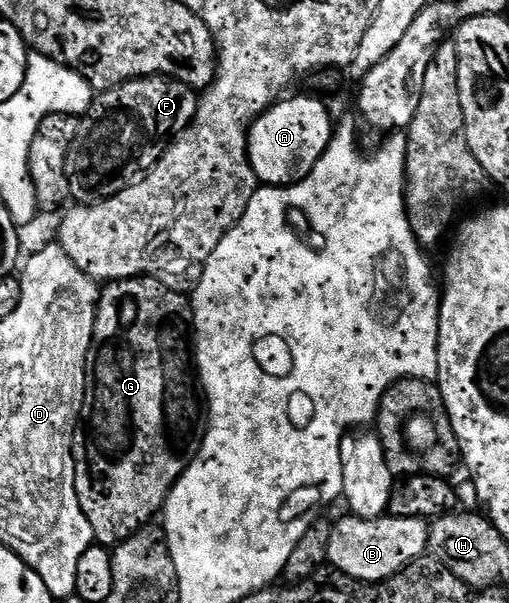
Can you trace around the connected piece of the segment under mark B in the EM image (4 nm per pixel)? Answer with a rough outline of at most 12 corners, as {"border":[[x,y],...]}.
{"border":[[345,515],[327,564],[388,581],[429,552],[429,522]]}

